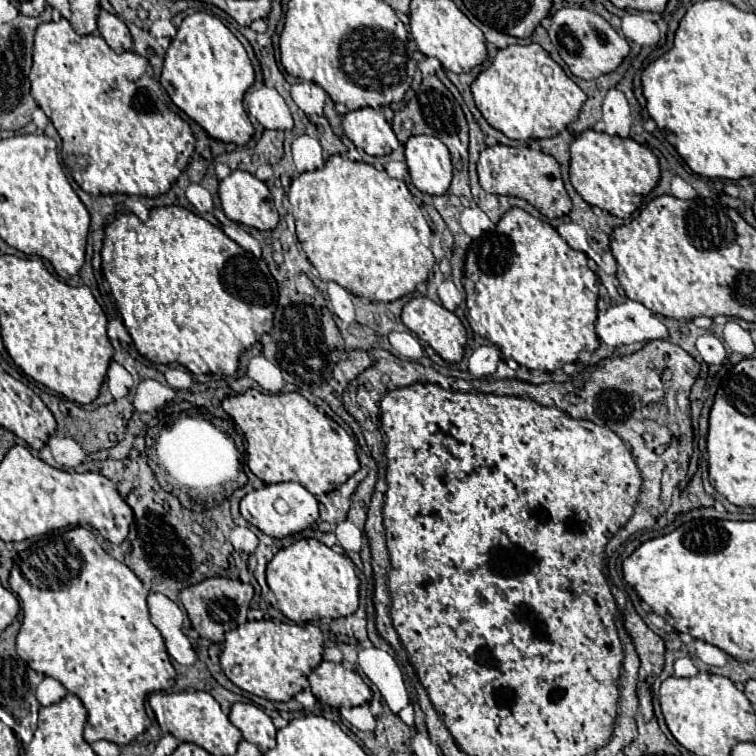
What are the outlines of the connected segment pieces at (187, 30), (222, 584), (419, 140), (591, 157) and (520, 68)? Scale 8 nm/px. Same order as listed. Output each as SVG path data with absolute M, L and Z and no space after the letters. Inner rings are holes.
M194 13L182 21L166 51L160 83L172 103L210 137L236 145L246 145L252 139L254 127L242 107L242 97L254 83L254 69L242 43L214 15Z
M210 577L196 585L190 585L178 593L178 599L186 607L186 613L190 617L192 627L200 633L200 637L220 643L224 641L224 633L232 627L246 621L250 601L252 601L254 589L250 583L244 583L240 579L226 579L226 577Z
M412 135L406 143L406 165L416 189L442 195L452 181L452 163L446 145L432 135Z
M590 129L570 145L570 181L576 193L586 203L592 203L620 219L628 219L642 205L642 199L656 187L658 179L660 169L656 155L634 139L610 137L608 133Z
M538 43L500 49L488 67L480 71L470 89L484 119L506 137L522 141L558 135L578 117L580 107L586 101L584 91Z

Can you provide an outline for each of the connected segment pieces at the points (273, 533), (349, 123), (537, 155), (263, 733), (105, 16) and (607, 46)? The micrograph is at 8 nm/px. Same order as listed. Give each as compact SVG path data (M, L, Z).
M276 483L264 485L262 489L254 489L244 495L244 499L240 501L240 513L248 523L258 527L268 537L284 539L304 531L318 519L318 501L300 483Z
M362 107L358 111L346 113L342 127L346 137L368 155L388 155L400 145L390 123L372 107Z
M508 145L486 147L480 153L477 173L479 183L486 193L514 195L514 197L526 199L548 219L568 215L572 209L570 197L564 189L564 181L560 175L560 165L552 155L544 151L534 151L530 147L508 147Z
M234 703L230 711L232 725L236 725L242 733L242 737L250 743L254 743L262 753L266 749L272 749L276 745L276 727L272 719L258 709L256 705L250 703Z
M104 9L98 13L98 31L116 53L132 49L132 37L126 23Z
M562 7L550 15L550 21L552 21L548 29L550 41L576 77L596 79L604 73L610 73L630 53L628 41L620 37L612 29L612 25L600 15L596 15L594 11L588 11L584 7Z

